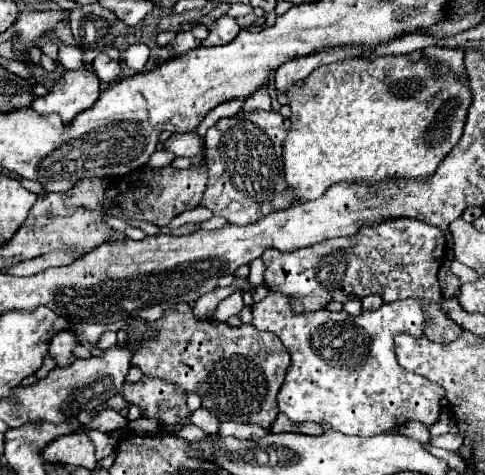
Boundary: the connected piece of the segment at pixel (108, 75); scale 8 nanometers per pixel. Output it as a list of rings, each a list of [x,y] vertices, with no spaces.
[[[100,52],[100,54],[94,58],[92,68],[94,68],[96,76],[98,76],[100,80],[108,82],[108,84],[114,82],[114,80],[118,78],[118,74],[120,74],[120,64],[114,62],[106,52]]]

